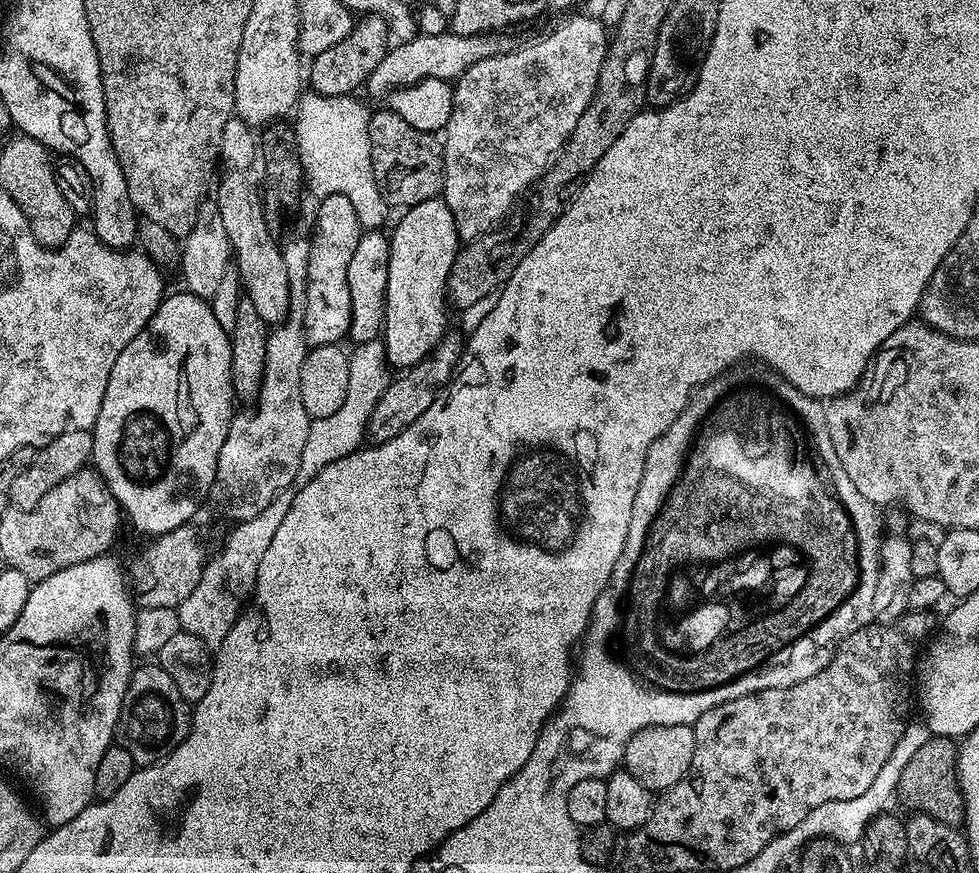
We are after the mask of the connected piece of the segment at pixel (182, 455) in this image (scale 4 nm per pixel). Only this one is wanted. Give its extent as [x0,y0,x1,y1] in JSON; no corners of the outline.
[90,290,234,538]

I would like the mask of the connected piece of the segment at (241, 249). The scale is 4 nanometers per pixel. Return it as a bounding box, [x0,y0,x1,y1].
[214,117,290,326]

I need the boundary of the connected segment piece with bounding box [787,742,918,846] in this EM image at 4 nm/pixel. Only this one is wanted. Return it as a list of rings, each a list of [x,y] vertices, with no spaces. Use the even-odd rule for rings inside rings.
[[[902,742],[898,746],[894,746],[894,754],[890,754],[890,758],[886,758],[886,766],[882,766],[882,770],[878,770],[878,778],[874,778],[874,782],[870,782],[870,790],[858,794],[858,798],[850,798],[842,802],[826,802],[814,810],[810,810],[810,814],[806,814],[806,818],[802,818],[802,822],[798,822],[798,826],[791,828],[790,834],[787,835],[798,836],[798,840],[801,840],[804,845],[818,836],[842,838],[843,843],[848,846],[859,845],[864,839],[864,831],[868,823],[889,807],[888,803],[891,802],[892,795],[894,797],[897,795],[902,770],[918,751],[918,743],[908,743]]]

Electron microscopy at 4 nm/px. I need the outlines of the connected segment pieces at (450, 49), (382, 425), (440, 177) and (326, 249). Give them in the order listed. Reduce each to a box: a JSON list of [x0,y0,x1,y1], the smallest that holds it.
[[366,30,514,97],[367,334,465,445],[368,110,444,208],[304,194,362,346]]

